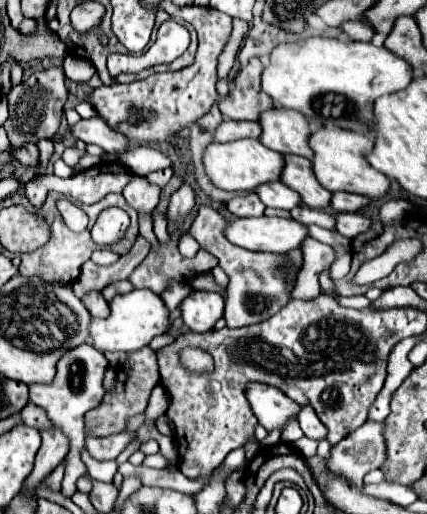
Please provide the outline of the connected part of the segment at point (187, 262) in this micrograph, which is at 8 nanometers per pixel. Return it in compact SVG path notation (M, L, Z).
M176 229L170 234L167 244L159 243L157 249L151 248L148 257L134 269L134 273L128 277L136 289L144 287L142 283L156 285L156 293L162 293L170 279L188 281L190 277L198 273L210 271L218 261L214 255L200 249L194 259L186 259L178 253L178 241L182 233Z

